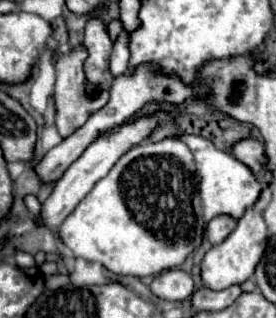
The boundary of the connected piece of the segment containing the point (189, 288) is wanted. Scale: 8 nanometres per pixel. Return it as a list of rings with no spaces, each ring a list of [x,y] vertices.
[[[167,269],[151,281],[153,295],[167,299],[167,301],[183,301],[193,293],[193,279],[189,273],[181,269]]]

